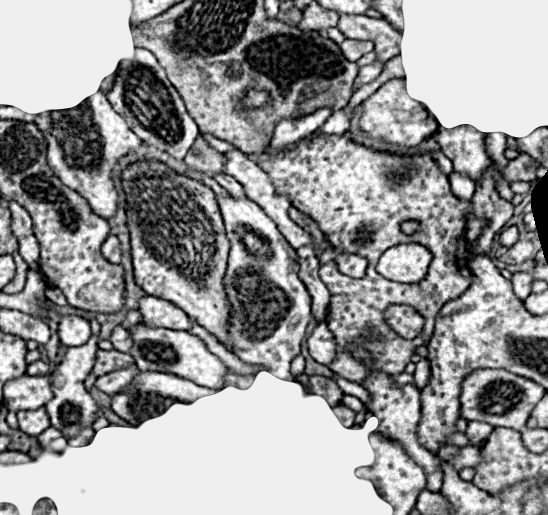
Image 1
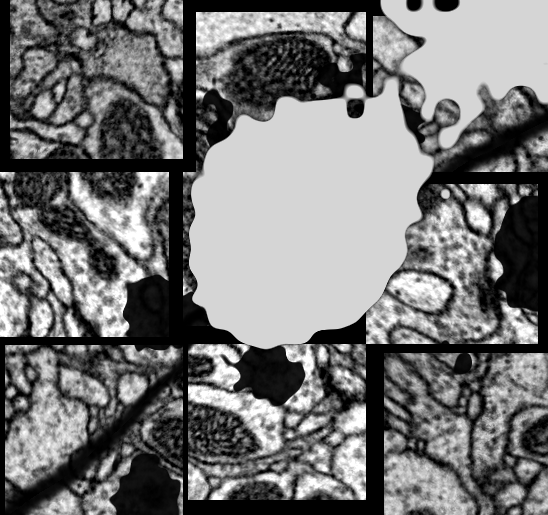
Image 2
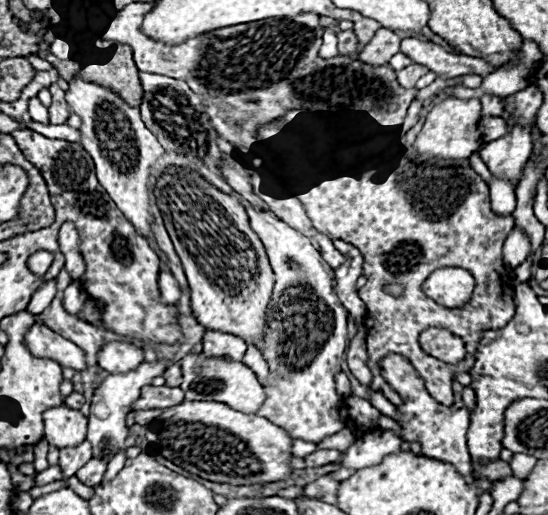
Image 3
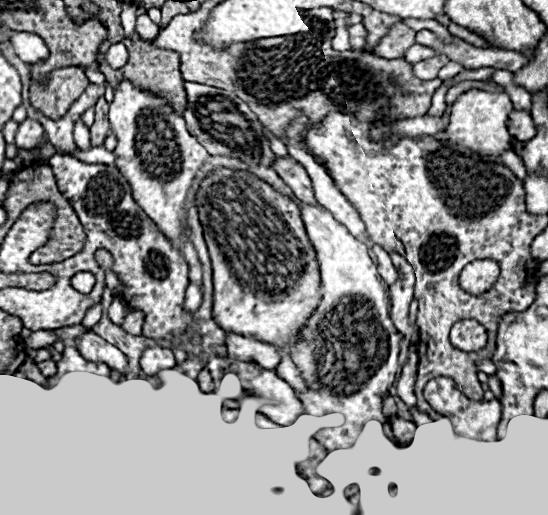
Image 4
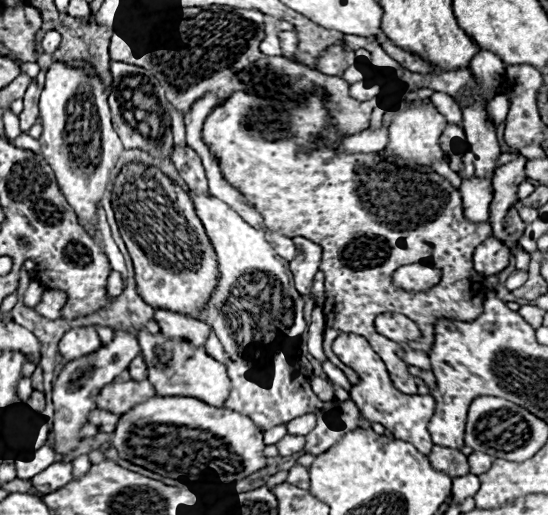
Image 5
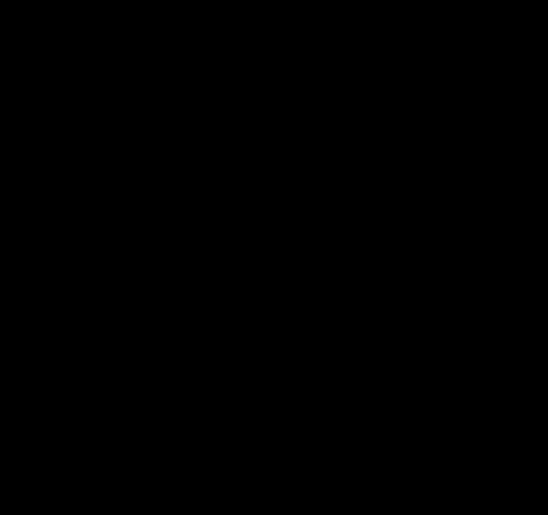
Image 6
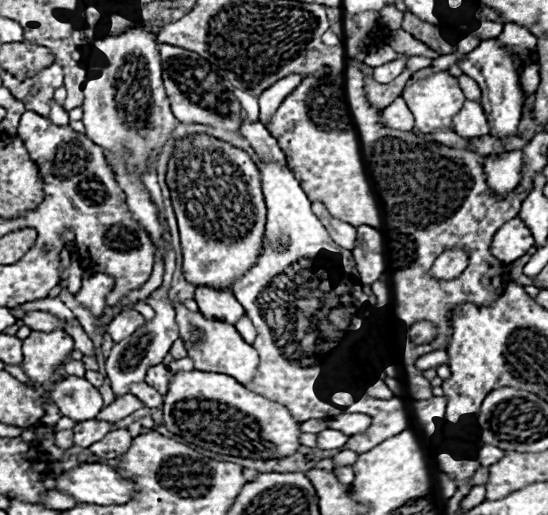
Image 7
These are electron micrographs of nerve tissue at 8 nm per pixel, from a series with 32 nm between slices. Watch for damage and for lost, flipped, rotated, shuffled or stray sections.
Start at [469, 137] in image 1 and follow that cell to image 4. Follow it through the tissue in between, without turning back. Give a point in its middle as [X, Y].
[543, 153]

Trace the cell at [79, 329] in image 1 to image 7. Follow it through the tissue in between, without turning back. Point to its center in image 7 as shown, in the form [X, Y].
[126, 322]

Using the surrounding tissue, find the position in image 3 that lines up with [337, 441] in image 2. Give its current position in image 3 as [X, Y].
[348, 475]

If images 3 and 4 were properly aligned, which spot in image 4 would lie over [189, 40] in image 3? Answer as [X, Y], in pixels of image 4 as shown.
[236, 51]

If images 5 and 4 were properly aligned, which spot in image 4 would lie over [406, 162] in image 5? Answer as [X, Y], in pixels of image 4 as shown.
[469, 146]

